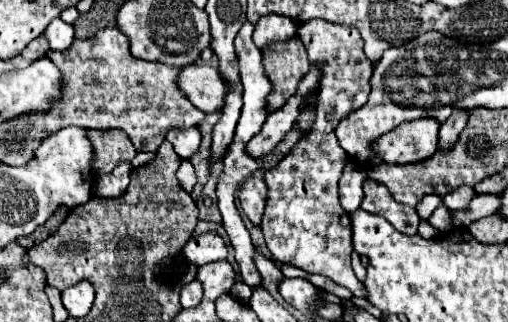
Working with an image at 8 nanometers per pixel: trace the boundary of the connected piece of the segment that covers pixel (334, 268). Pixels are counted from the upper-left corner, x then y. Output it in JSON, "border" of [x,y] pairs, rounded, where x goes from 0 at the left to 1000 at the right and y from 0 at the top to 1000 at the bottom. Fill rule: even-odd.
{"border":[[[608,62],[604,75],[593,75],[585,87],[585,112],[604,149],[604,174],[612,199],[632,205],[636,236],[632,236],[632,273],[624,292],[624,366],[604,422],[596,422],[581,460],[533,528],[522,534],[522,565],[530,578],[530,621],[522,640],[518,689],[514,689],[514,720],[522,733],[526,770],[549,820],[577,820],[581,832],[593,832],[608,851],[632,851],[652,863],[656,876],[687,894],[695,919],[719,925],[719,888],[707,876],[695,851],[691,832],[691,677],[687,665],[671,646],[667,634],[667,602],[663,602],[663,565],[671,553],[675,516],[683,503],[683,472],[663,447],[659,429],[659,398],[663,385],[695,342],[711,335],[730,286],[726,242],[734,230],[734,199],[715,161],[715,124],[703,87],[695,81],[671,81],[671,75],[648,75],[640,62]]]}

